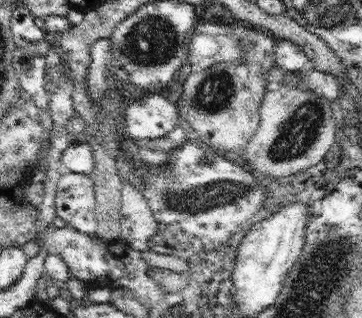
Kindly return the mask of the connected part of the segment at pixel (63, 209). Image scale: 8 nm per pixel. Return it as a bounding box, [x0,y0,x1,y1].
[55,171,96,234]

